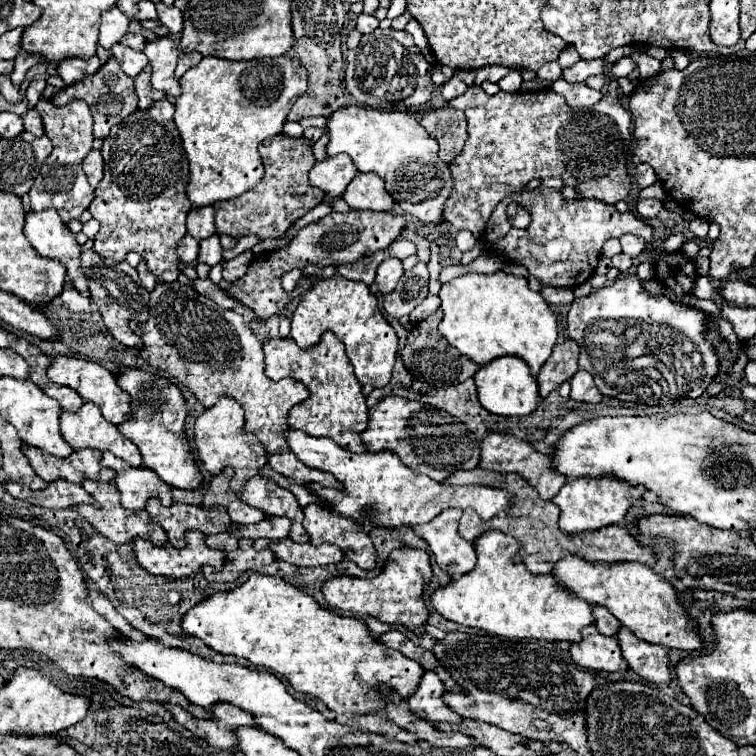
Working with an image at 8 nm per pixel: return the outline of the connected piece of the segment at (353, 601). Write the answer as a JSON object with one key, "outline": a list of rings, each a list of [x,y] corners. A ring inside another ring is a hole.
{"outline":[[[401,547],[391,551],[381,575],[373,579],[359,579],[359,577],[331,577],[323,583],[323,595],[329,605],[341,609],[341,611],[353,611],[353,613],[367,613],[383,623],[397,623],[403,625],[417,636],[425,633],[424,626],[429,619],[429,611],[423,601],[423,591],[433,579],[431,561],[429,555],[423,549],[411,549]]]}

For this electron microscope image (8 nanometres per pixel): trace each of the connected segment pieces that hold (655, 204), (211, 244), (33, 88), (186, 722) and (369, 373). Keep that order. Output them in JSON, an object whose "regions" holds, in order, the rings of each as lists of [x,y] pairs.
{"regions":[[[[639,199],[637,203],[637,213],[645,219],[653,219],[657,217],[657,213],[663,209],[663,203],[657,199]]],[[[213,235],[209,239],[201,241],[201,249],[199,249],[199,263],[207,263],[209,267],[217,265],[221,261],[221,245],[219,245],[219,237]]],[[[45,73],[39,75],[39,77],[35,77],[35,79],[29,83],[29,87],[27,87],[29,107],[35,107],[37,101],[43,99],[43,89],[45,89],[45,85],[47,85],[47,75],[45,75]]],[[[167,705],[167,709],[173,713],[175,721],[185,729],[189,729],[193,735],[205,739],[213,747],[227,749],[227,751],[237,749],[239,741],[235,731],[239,727],[255,727],[253,715],[233,705],[213,705],[211,707],[213,719],[195,719],[185,709],[179,709],[173,705]]],[[[335,275],[319,281],[303,295],[291,319],[291,339],[301,349],[309,349],[319,343],[323,331],[333,331],[345,343],[347,357],[355,367],[361,385],[385,387],[389,383],[397,355],[397,335],[379,311],[377,299],[367,285]]]]}

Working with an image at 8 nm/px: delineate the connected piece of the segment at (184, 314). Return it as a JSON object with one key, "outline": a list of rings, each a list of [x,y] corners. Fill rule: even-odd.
{"outline":[[[165,283],[165,285],[157,285],[155,291],[151,293],[149,321],[145,325],[131,323],[131,329],[145,335],[145,339],[143,339],[145,345],[143,345],[141,357],[153,369],[165,371],[177,383],[185,385],[191,393],[195,393],[195,397],[199,397],[203,407],[213,407],[217,403],[217,399],[221,399],[221,397],[233,397],[237,403],[241,403],[241,407],[245,409],[245,429],[249,433],[253,433],[263,443],[263,447],[273,455],[273,469],[277,473],[281,473],[297,483],[321,483],[323,487],[341,489],[341,485],[337,483],[337,479],[331,473],[303,465],[289,451],[285,435],[283,435],[283,431],[289,429],[289,423],[287,423],[289,411],[293,405],[309,399],[309,393],[307,393],[305,385],[299,385],[297,381],[291,381],[291,379],[283,379],[279,383],[269,381],[269,377],[265,375],[265,363],[263,363],[263,349],[261,349],[263,343],[253,335],[253,331],[249,329],[247,321],[241,315],[237,315],[235,311],[229,311],[229,309],[219,309],[219,305],[215,305],[207,297],[195,293],[193,287],[187,287],[185,293],[179,293],[177,283],[171,283],[171,285]]]}

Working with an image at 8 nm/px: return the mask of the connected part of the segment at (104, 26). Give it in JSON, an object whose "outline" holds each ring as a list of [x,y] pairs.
{"outline":[[[109,9],[101,15],[101,27],[99,27],[99,43],[105,49],[111,49],[111,45],[119,43],[119,39],[127,33],[129,19],[117,9]]]}

